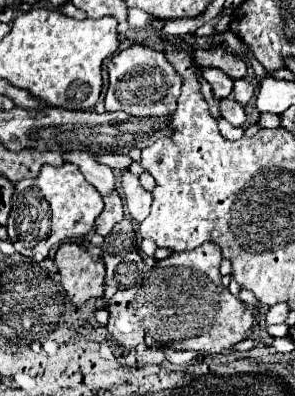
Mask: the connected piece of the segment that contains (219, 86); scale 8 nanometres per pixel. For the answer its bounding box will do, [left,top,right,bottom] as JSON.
[202,69,234,101]

